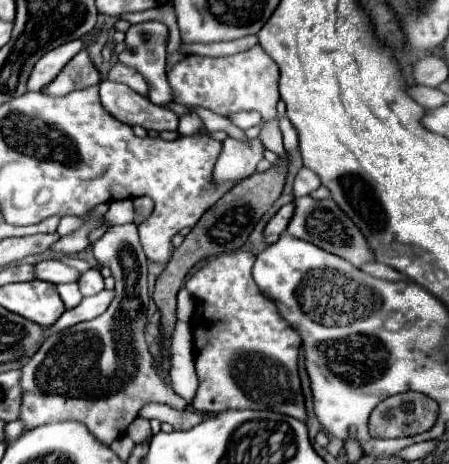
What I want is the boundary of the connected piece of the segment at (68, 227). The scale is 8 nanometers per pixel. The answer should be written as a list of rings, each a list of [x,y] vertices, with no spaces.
[[[65,216],[60,220],[59,227],[57,227],[57,233],[59,233],[61,237],[65,237],[65,235],[73,233],[75,229],[79,229],[81,225],[83,225],[83,221],[79,221],[77,217]]]

